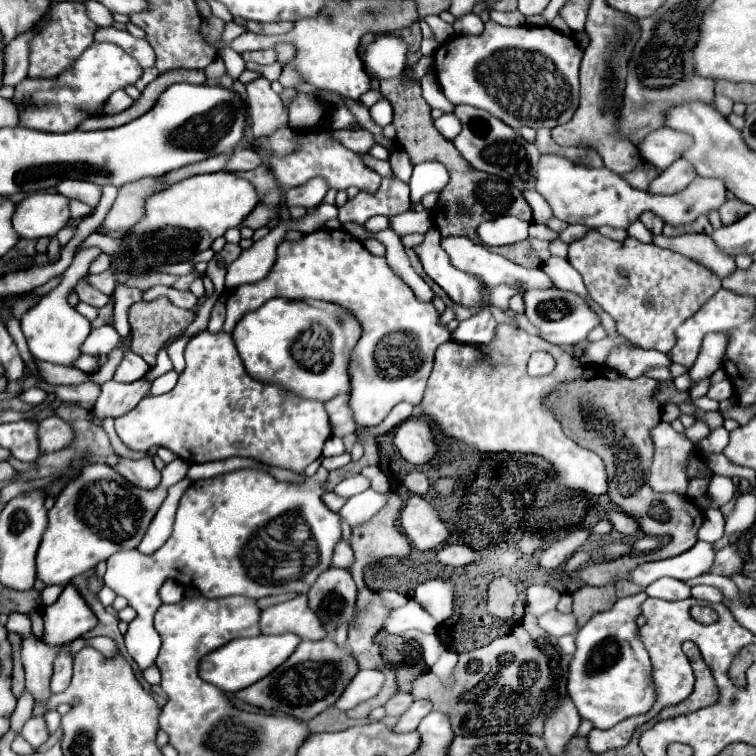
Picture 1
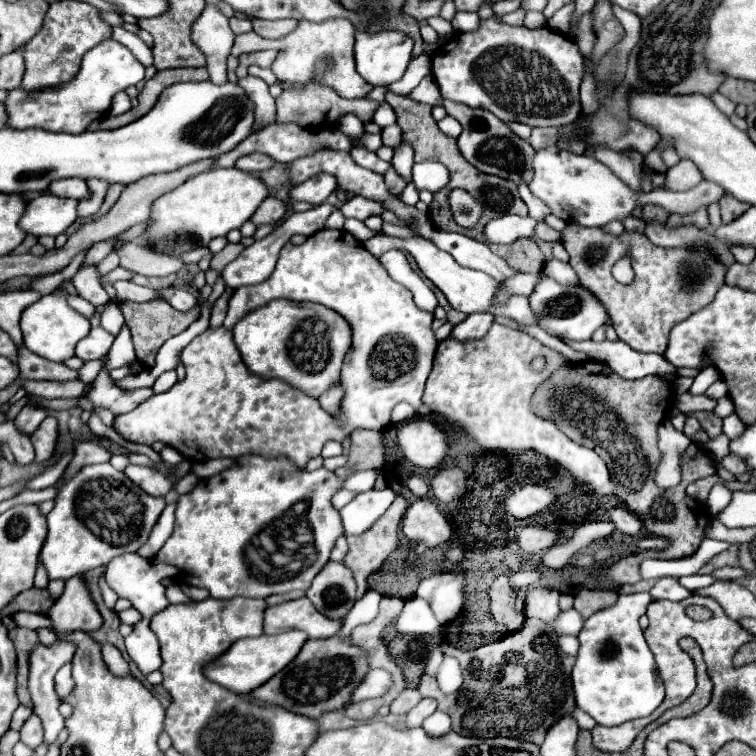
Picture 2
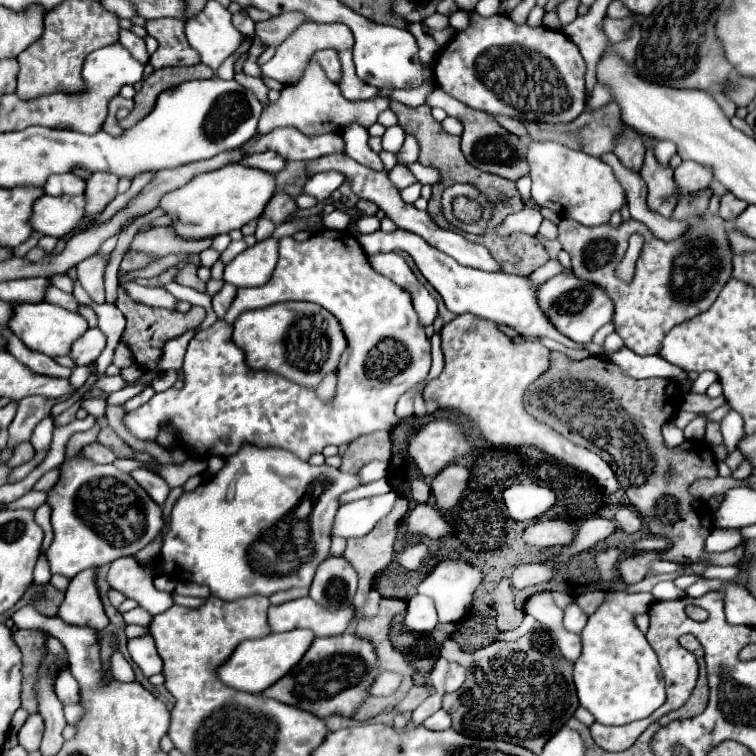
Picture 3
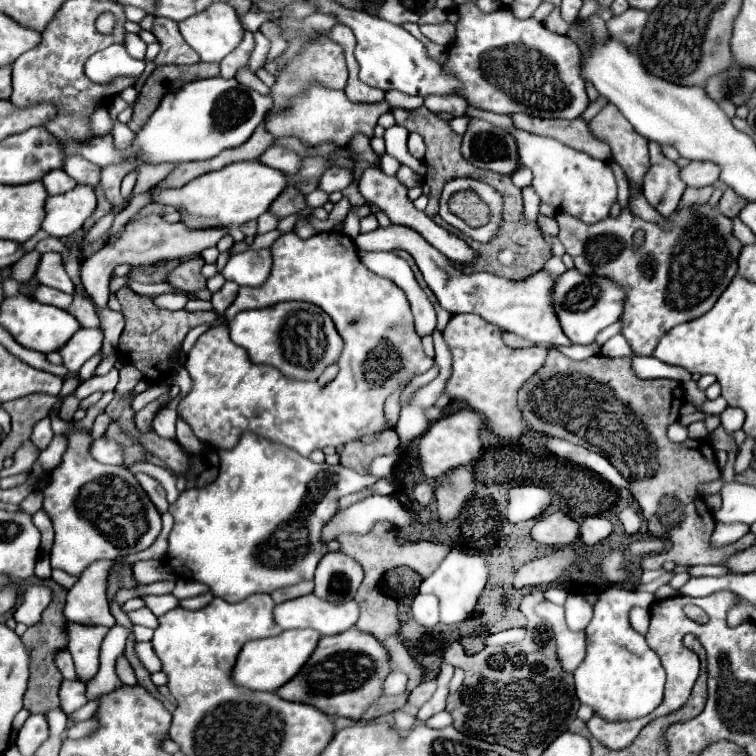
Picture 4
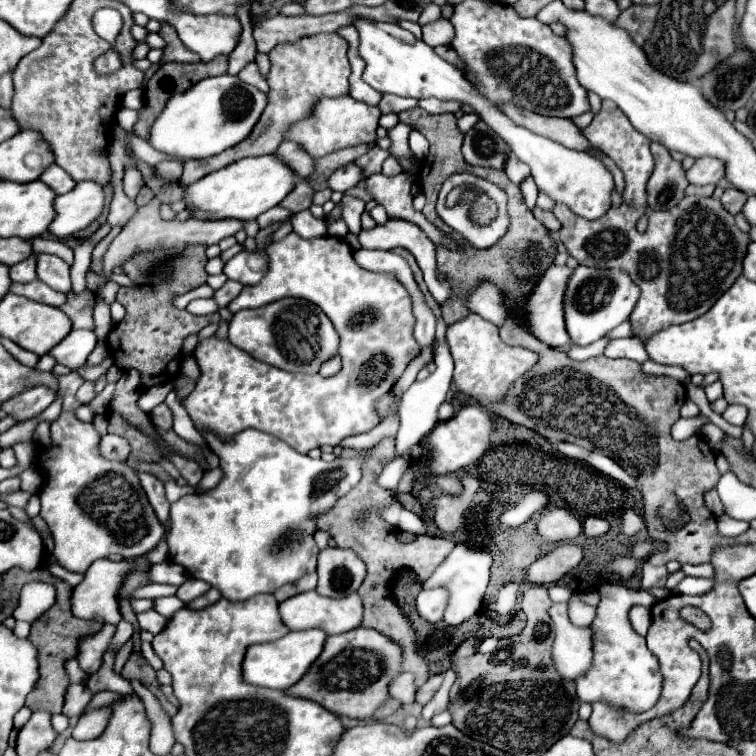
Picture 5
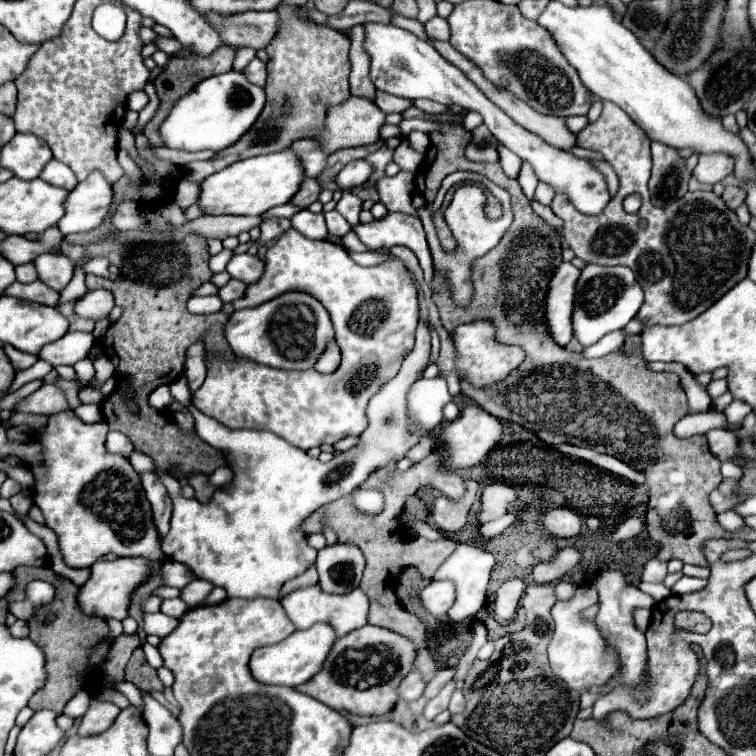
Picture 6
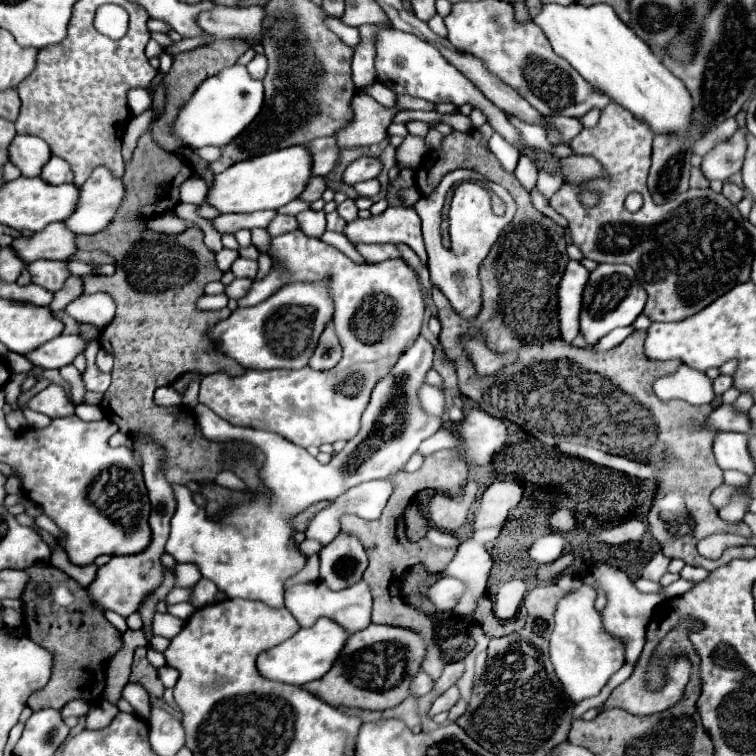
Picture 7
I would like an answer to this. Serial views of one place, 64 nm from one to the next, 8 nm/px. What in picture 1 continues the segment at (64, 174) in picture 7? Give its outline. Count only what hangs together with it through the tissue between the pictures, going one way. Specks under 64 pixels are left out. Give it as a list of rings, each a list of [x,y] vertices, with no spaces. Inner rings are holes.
[[[62,180],[56,186],[56,192],[62,194],[62,196],[68,196],[68,198],[82,200],[82,202],[86,202],[90,206],[96,206],[98,200],[100,200],[102,188],[92,184],[92,182],[86,182],[86,180]]]

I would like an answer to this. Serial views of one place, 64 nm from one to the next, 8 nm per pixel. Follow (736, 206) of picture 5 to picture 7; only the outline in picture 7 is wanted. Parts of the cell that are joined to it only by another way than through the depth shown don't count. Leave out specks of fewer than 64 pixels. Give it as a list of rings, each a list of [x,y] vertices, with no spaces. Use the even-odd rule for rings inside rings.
[[[724,182],[724,188],[722,188],[722,194],[732,200],[732,204],[738,204],[742,198],[744,198],[744,190],[732,182]]]

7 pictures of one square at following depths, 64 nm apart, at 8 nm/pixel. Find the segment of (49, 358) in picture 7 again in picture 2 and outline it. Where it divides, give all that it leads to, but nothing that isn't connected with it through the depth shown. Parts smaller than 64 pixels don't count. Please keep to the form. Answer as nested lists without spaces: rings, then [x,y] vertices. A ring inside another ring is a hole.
[[[92,328],[90,334],[82,339],[75,348],[75,356],[83,361],[91,361],[92,358],[104,356],[114,342],[114,336],[108,334],[104,328]]]

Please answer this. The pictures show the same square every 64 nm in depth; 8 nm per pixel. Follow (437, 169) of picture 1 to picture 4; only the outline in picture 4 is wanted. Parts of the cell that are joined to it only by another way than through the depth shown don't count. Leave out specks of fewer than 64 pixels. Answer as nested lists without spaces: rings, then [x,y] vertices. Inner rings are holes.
[[[394,124],[392,128],[388,128],[386,134],[384,134],[384,140],[386,140],[386,154],[398,158],[402,164],[410,166],[416,174],[424,176],[424,164],[422,164],[420,160],[412,158],[410,152],[408,152],[408,146],[406,146],[408,134],[410,134],[410,132],[408,132],[404,126],[398,126],[398,124]]]

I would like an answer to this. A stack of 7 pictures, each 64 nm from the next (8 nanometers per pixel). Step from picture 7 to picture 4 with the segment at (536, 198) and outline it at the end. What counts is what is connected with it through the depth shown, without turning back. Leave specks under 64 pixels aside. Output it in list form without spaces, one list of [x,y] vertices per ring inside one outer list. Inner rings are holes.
[[[538,214],[538,224],[540,224],[540,228],[542,228],[542,232],[546,236],[556,236],[558,234],[558,224],[556,224],[554,218],[544,216],[544,214]]]

